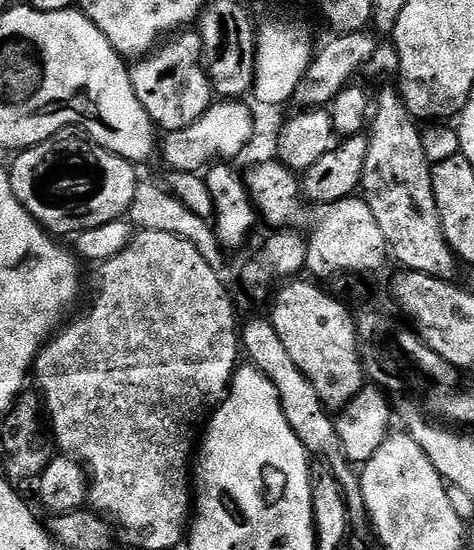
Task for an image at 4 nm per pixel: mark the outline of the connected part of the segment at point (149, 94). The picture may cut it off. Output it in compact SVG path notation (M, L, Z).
M184 31L165 40L151 55L137 60L130 72L138 103L146 107L153 125L165 134L190 127L198 119L202 119L204 112L213 103L212 84L204 69L200 52L199 32Z

